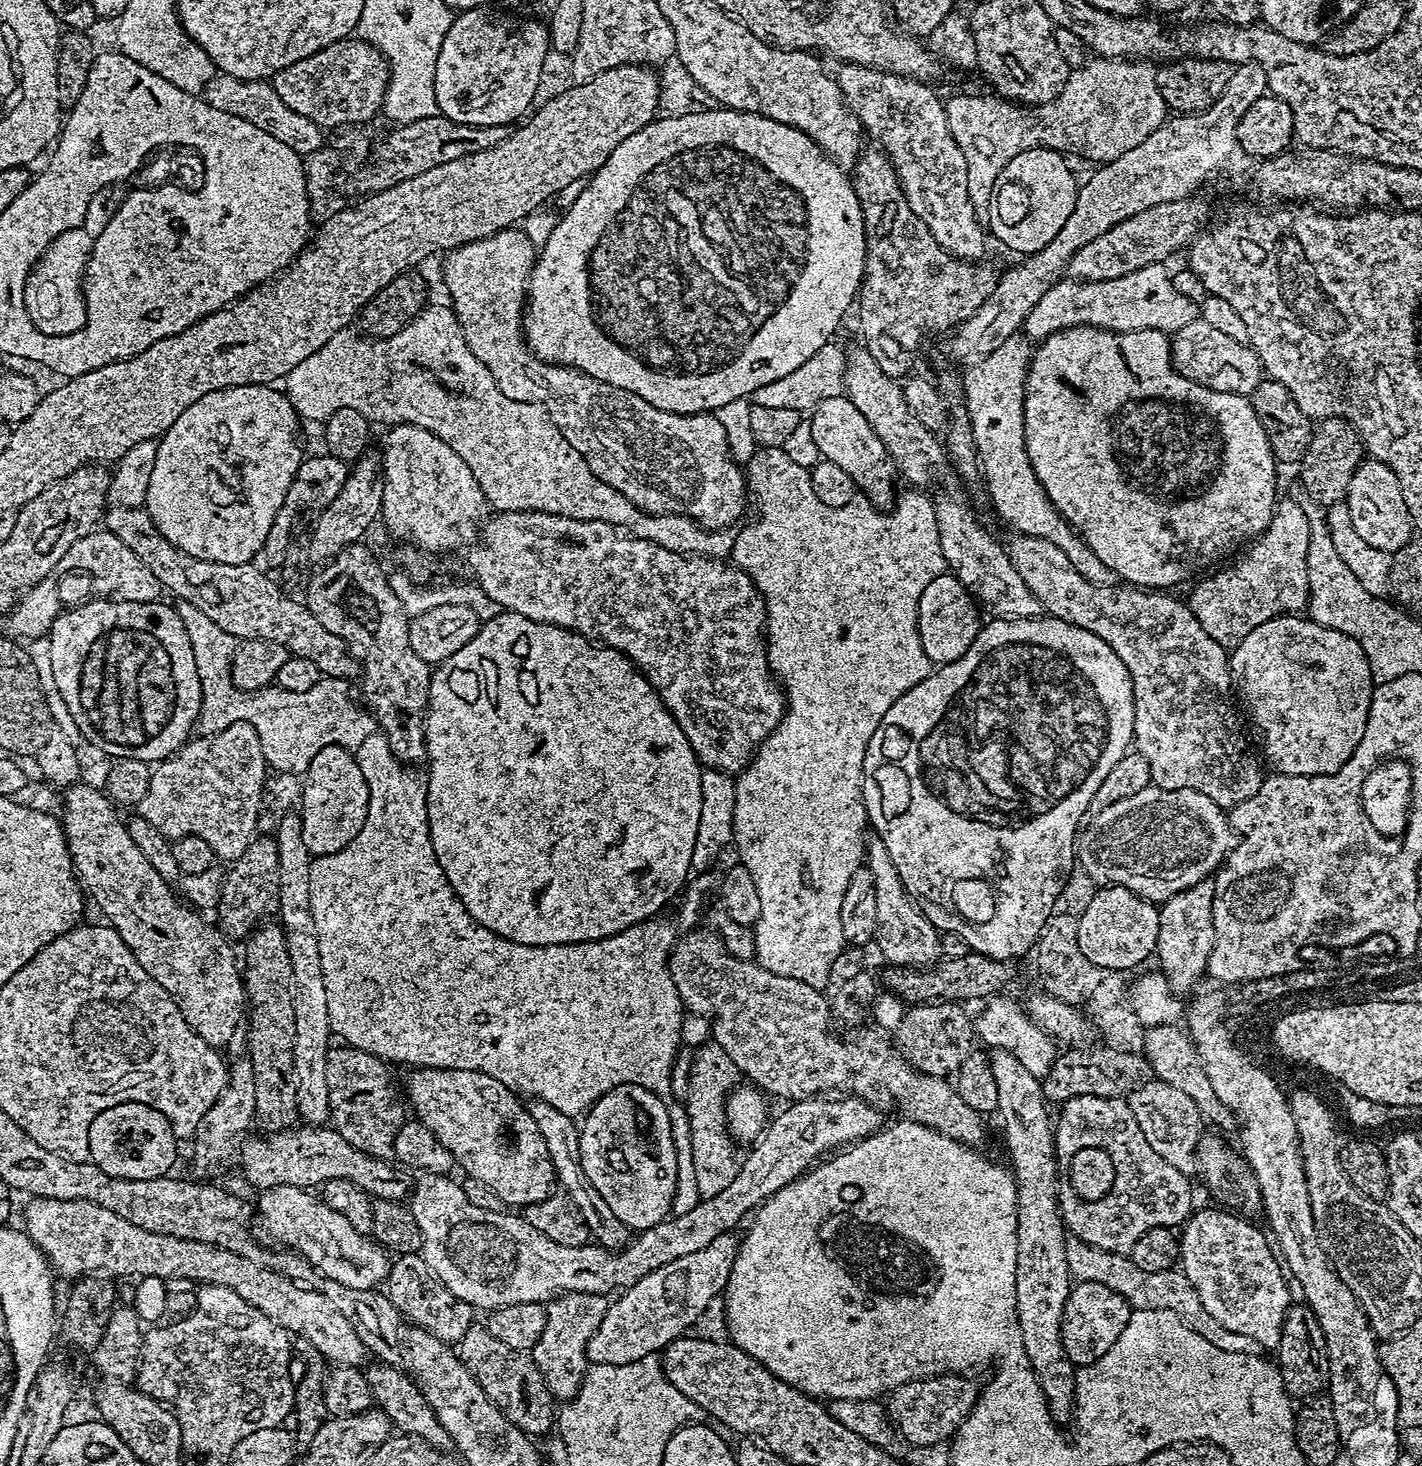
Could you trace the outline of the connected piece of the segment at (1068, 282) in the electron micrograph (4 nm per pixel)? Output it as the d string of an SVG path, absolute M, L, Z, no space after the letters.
M1126 274L1124 280L1116 278L1108 281L1084 282L1071 278L1062 278L1052 285L1038 300L1024 320L1023 331L1032 340L1041 340L1052 332L1064 327L1075 327L1079 320L1090 320L1090 326L1098 322L1098 328L1108 331L1127 331L1129 326L1138 326L1144 331L1144 324L1150 324L1150 318L1144 314L1152 308L1148 300L1146 276Z

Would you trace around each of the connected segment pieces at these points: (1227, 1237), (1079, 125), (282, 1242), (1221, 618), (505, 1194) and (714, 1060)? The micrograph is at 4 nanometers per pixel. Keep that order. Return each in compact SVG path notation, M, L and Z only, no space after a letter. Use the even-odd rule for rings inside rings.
M1204 1208L1201 1212L1193 1211L1183 1225L1184 1233L1182 1231L1179 1233L1178 1260L1180 1264L1184 1263L1182 1265L1184 1276L1197 1291L1198 1298L1201 1299L1210 1316L1216 1318L1222 1327L1252 1338L1261 1349L1279 1349L1282 1326L1290 1307L1289 1281L1286 1279L1285 1269L1282 1267L1269 1237L1267 1236L1267 1240L1252 1225L1255 1223L1249 1222L1231 1211L1216 1208Z
M1093 57L1080 67L1073 67L1066 75L1060 92L1056 95L1068 108L1076 108L1076 129L1081 134L1081 153L1116 152L1120 156L1131 148L1141 144L1162 125L1168 116L1168 107L1158 92L1156 68L1149 61L1115 60L1112 57ZM1132 98L1144 98L1147 113L1136 112L1140 106L1134 106Z
M276 1185L259 1193L260 1212L264 1215L260 1224L264 1227L265 1234L273 1240L271 1243L305 1256L321 1275L340 1282L343 1286L355 1290L379 1289L388 1279L389 1253L381 1248L371 1235L360 1232L349 1220L342 1218L338 1210L330 1210L330 1206L326 1206L326 1202L319 1195L311 1195L314 1194L309 1189L292 1185Z
M1294 501L1277 503L1264 531L1243 549L1245 552L1237 558L1236 564L1197 582L1196 589L1186 597L1192 617L1199 622L1202 630L1206 630L1206 634L1210 634L1210 638L1214 638L1219 644L1234 646L1239 640L1246 638L1246 634L1250 634L1254 626L1262 626L1262 622L1270 622L1275 616L1303 613L1309 607L1308 545L1313 536L1308 529L1307 516Z
M418 1068L411 1073L413 1076L408 1080L408 1096L406 1095L407 1103L414 1111L415 1119L420 1120L427 1128L432 1131L440 1142L449 1150L452 1151L453 1161L457 1165L460 1164L468 1171L467 1175L476 1181L488 1186L494 1194L501 1197L507 1207L518 1206L525 1208L532 1205L534 1202L544 1201L553 1193L557 1183L556 1170L553 1168L553 1163L549 1156L546 1142L543 1141L542 1134L539 1133L538 1126L535 1125L534 1118L528 1112L527 1107L522 1103L521 1097L517 1095L513 1089L507 1088L500 1080L495 1080L490 1074L482 1074L474 1070L454 1070L453 1068Z
M713 1042L707 1044L692 1064L692 1085L688 1088L686 1100L693 1142L694 1170L691 1179L696 1182L696 1188L701 1192L699 1195L704 1198L726 1190L738 1174L742 1161L740 1156L736 1157L737 1145L729 1135L725 1120L725 1104L729 1093L737 1087L738 1071L726 1050Z

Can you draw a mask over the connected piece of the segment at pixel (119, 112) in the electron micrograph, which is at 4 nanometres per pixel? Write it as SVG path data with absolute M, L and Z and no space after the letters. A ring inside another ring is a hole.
M117 50L102 53L99 51L93 57L84 89L80 92L76 103L80 105L80 108L74 105L67 113L72 124L66 120L63 121L63 124L68 127L68 132L60 130L60 135L64 137L64 144L56 140L55 145L59 148L80 148L80 144L84 144L84 148L76 152L76 160L60 160L60 156L56 156L56 164L52 164L52 172L60 172L60 164L68 164L68 168L80 168L80 172L100 172L96 180L100 180L100 184L108 184L108 188L104 188L104 196L96 193L91 202L91 211L95 213L107 210L106 219L100 224L101 230L108 232L108 228L112 228L112 224L116 224L116 220L124 216L124 208L120 208L120 212L115 209L116 200L120 200L116 192L128 192L128 200L124 200L124 204L128 204L128 224L124 224L124 228L144 228L144 232L140 232L140 236L144 236L144 240L140 240L140 252L144 252L144 256L136 256L136 268L132 268L132 276L128 276L128 280L120 280L120 276L116 276L116 280L108 280L108 276L104 276L104 300L108 300L112 308L108 308L108 316L100 312L100 320L108 320L108 328L116 328L116 332L112 332L112 348L108 348L112 356L123 360L126 356L141 352L143 348L149 348L153 342L152 328L156 334L163 333L165 330L181 332L189 328L196 323L199 314L216 310L217 305L223 304L227 298L249 292L270 280L278 271L283 271L295 259L296 253L308 243L310 239L308 180L304 177L304 164L300 161L303 159L301 153L290 150L286 142L278 142L274 134L266 134L266 130L258 130L258 126L246 122L246 118L234 118L234 114L226 114L226 110L214 110L214 106L206 103L197 93L182 90L174 86L174 82L166 82L166 78L158 78L158 74L146 70L146 66L142 66ZM88 148L100 148L100 152L96 152L92 160L84 160L84 152L88 152Z

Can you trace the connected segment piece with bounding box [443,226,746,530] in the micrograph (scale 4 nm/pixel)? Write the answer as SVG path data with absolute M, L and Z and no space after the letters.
M516 226L504 229L502 239L508 243L504 248L504 257L496 256L492 260L484 246L461 246L451 249L443 257L444 284L452 295L451 303L470 352L490 370L491 377L502 394L506 394L506 398L514 398L518 402L534 402L544 407L550 418L554 418L554 426L562 430L562 438L566 438L566 442L570 442L570 446L574 446L574 450L582 454L588 469L602 482L606 482L606 486L614 486L618 494L626 494L626 498L630 498L634 506L651 516L669 512L688 516L703 528L727 529L727 524L738 519L744 512L746 476L741 465L729 456L726 430L715 414L683 416L658 410L658 406L650 406L646 398L638 398L638 394L630 390L610 386L576 368L540 360L532 353L524 338L520 296L522 300L528 277L536 263L538 248L520 230Z

